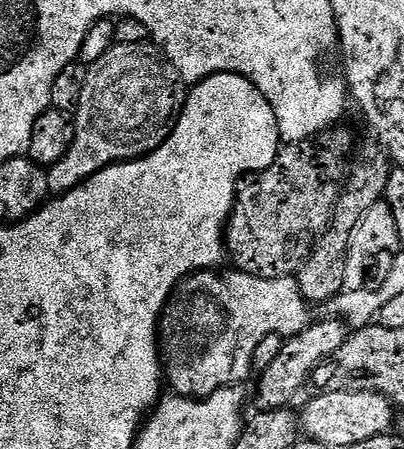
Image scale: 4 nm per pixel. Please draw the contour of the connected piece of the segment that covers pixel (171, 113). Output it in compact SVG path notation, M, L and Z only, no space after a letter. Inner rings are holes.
M114 43L104 58L86 68L84 94L80 94L80 102L72 116L72 146L60 162L49 165L48 193L72 190L109 164L138 160L171 139L183 107L178 87L175 73L153 43Z

